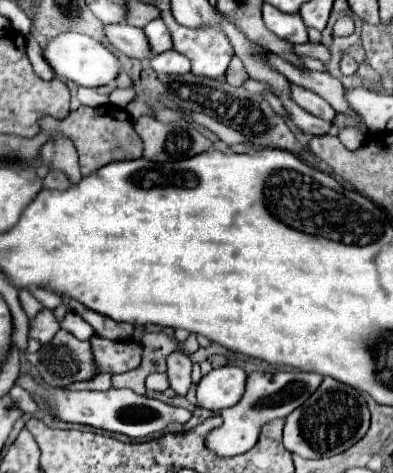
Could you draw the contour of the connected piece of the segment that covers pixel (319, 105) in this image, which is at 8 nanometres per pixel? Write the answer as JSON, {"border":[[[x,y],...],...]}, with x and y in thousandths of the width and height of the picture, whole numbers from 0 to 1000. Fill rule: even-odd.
{"border":[[[740,178],[735,207],[740,207],[751,220],[761,220],[771,233],[781,233],[786,241],[796,241],[796,245],[812,245],[812,249],[837,254],[837,258],[852,254],[852,233],[837,224],[837,216],[822,211],[812,199],[781,190],[781,186],[766,186],[766,182]]]}

